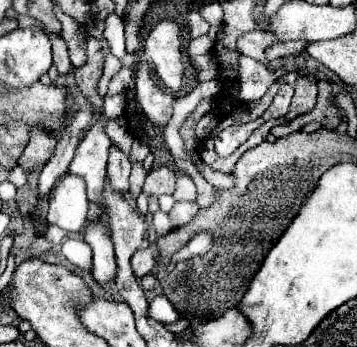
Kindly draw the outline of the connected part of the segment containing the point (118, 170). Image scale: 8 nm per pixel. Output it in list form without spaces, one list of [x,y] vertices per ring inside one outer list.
[[[111,144],[107,176],[113,184],[113,188],[121,194],[125,194],[129,190],[129,172],[131,172],[131,164],[129,164],[127,156],[121,152],[121,148],[117,144]]]

